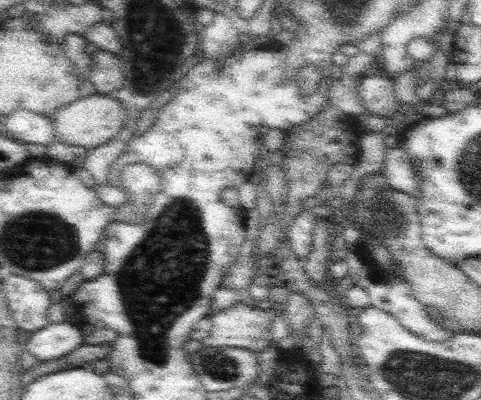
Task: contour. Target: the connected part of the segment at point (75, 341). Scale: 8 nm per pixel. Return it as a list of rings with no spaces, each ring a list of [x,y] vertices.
[[[65,319],[62,323],[51,322],[41,331],[35,331],[31,337],[23,339],[23,344],[41,361],[49,361],[70,354],[84,341],[82,326],[76,325],[72,319]]]

